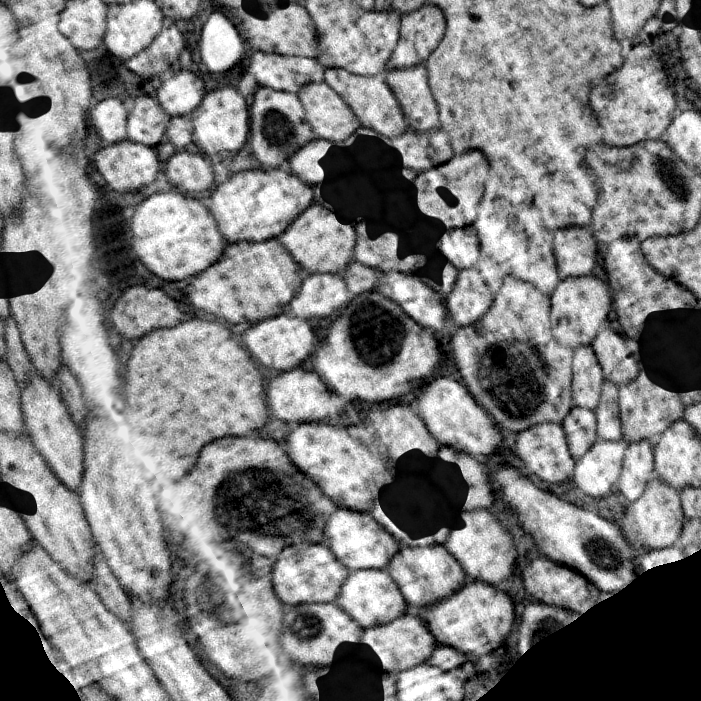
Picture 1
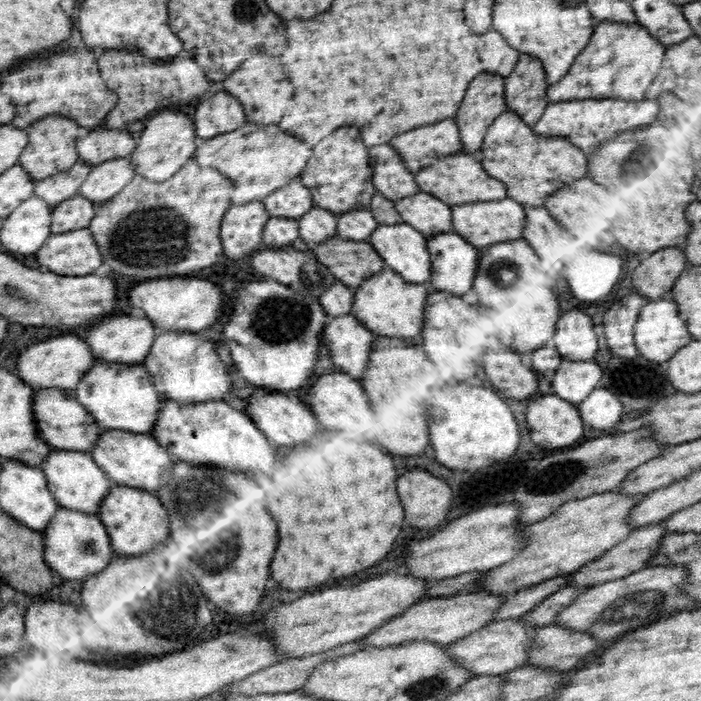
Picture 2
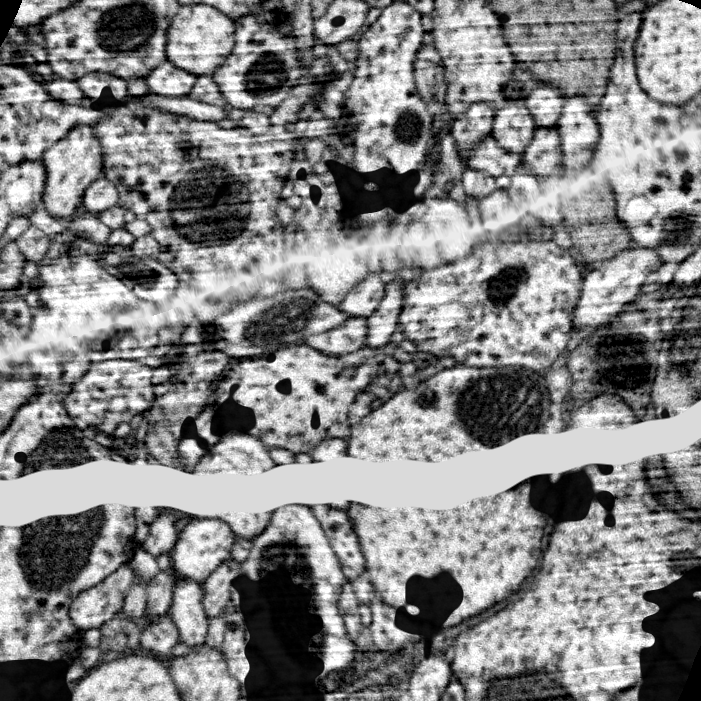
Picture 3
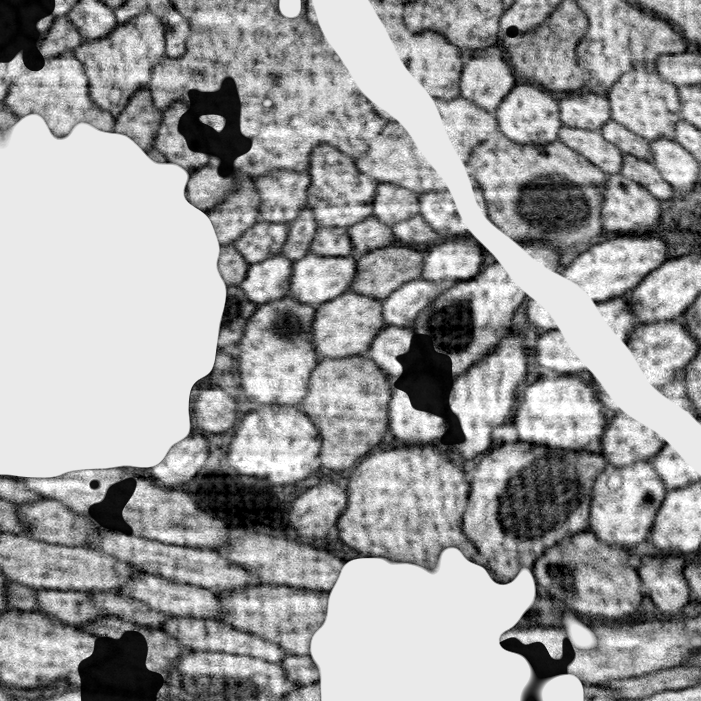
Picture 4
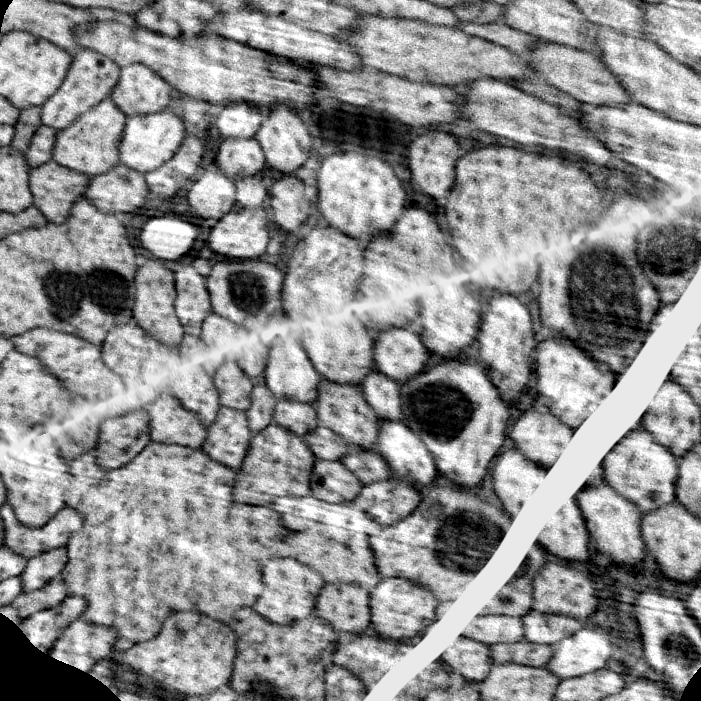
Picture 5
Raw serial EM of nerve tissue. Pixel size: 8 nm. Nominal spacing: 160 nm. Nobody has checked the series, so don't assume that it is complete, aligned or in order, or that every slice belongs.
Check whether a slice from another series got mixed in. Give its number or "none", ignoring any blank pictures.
3

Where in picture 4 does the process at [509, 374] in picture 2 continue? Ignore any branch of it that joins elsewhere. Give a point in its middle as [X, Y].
[216, 408]

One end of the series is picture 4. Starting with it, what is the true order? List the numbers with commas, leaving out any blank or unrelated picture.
4, 5, 1, 2

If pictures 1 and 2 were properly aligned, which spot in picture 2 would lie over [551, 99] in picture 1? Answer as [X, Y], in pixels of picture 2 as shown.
[352, 30]

